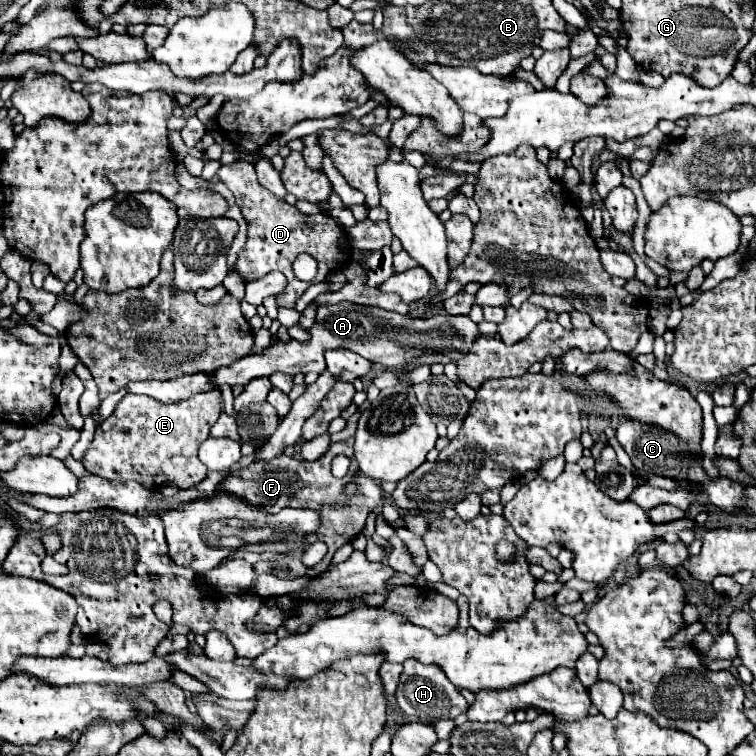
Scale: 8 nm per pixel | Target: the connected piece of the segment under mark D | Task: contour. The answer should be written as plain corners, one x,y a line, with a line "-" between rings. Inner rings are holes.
234,161
230,165
222,165
218,169
220,181
234,193
238,207
242,209
244,219
248,219
248,239
244,249
238,253
236,271
242,275
244,281
254,281
270,271
280,271
288,279
285,290
276,296
280,307
294,309
296,301
312,285
309,282
301,282
292,273
292,263
300,253
308,253
318,261
320,267
320,281
326,279
328,273
338,271
344,263
350,259
350,245
348,237
344,237
344,229
328,215
304,215
294,205
288,205
284,199
272,197
268,189
264,189
256,181
256,171
252,163
246,161

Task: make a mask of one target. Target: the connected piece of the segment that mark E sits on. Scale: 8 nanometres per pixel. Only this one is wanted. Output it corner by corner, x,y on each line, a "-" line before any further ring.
218,389
192,395
172,405
164,405
148,395
128,393
116,405
114,413
96,427
82,463
90,473
104,479
138,481
148,489
158,489
164,483
176,483
180,489
194,487
208,473
198,459
198,447
210,435
210,427
218,421
220,413
222,395

